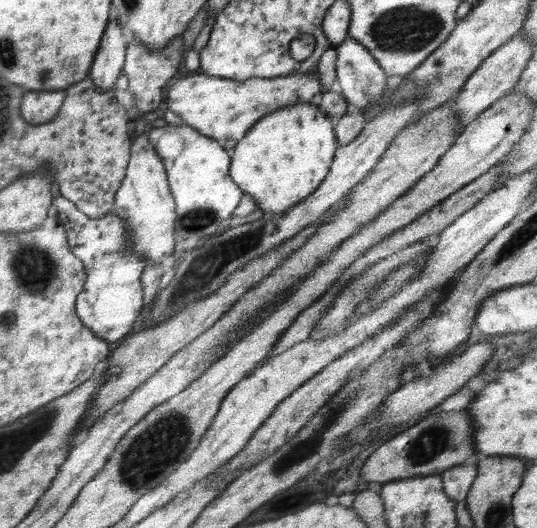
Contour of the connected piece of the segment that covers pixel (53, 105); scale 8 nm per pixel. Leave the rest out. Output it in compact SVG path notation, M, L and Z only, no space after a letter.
M67 90L57 92L31 92L22 104L23 116L35 125L44 127L58 116L65 104Z

